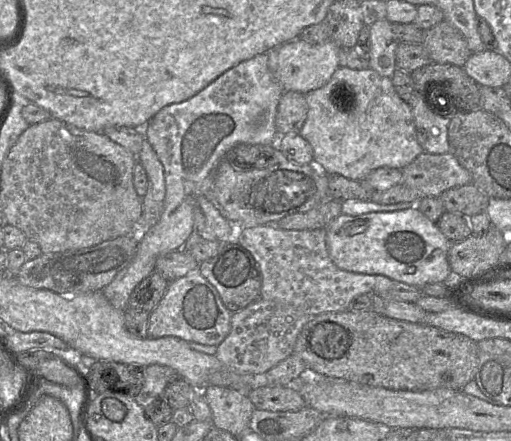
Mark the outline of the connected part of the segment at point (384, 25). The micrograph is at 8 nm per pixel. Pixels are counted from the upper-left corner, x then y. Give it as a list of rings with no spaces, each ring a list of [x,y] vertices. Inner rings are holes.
[[[385,19],[378,20],[370,26],[370,68],[382,76],[392,77],[397,69],[396,51],[399,42],[396,40],[392,23]]]

